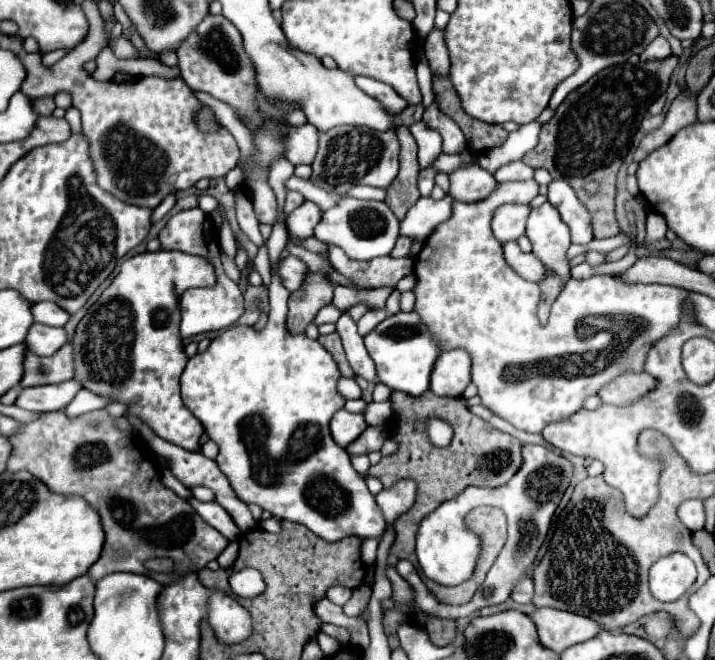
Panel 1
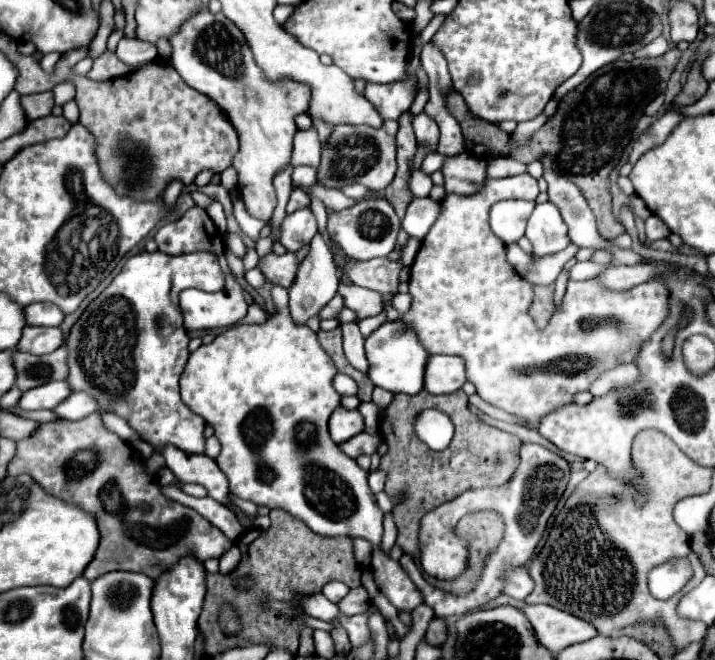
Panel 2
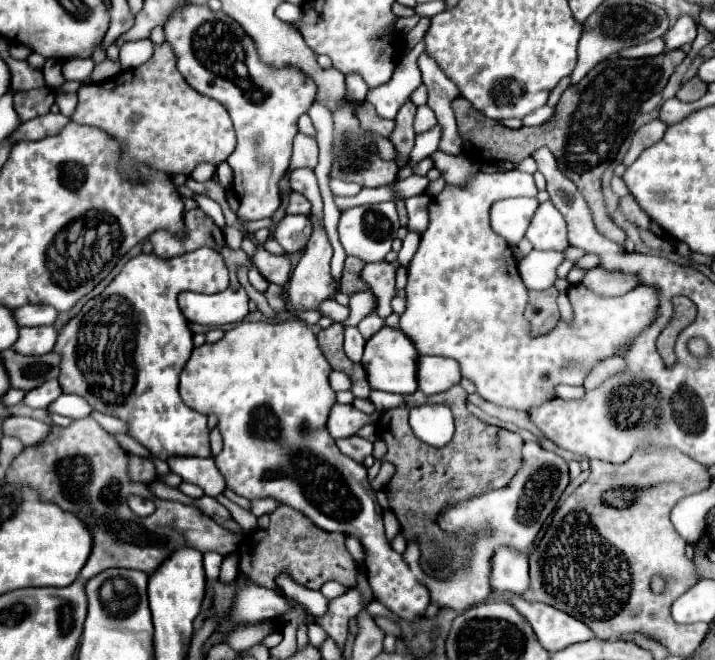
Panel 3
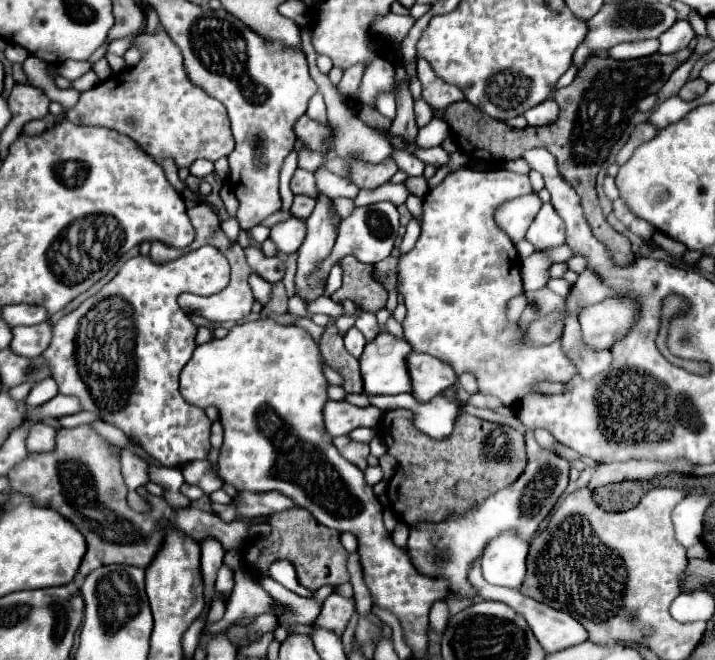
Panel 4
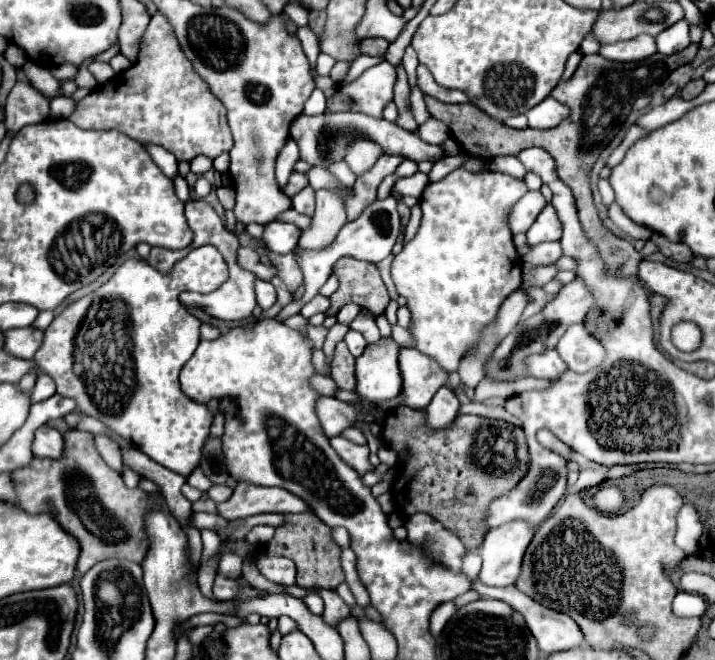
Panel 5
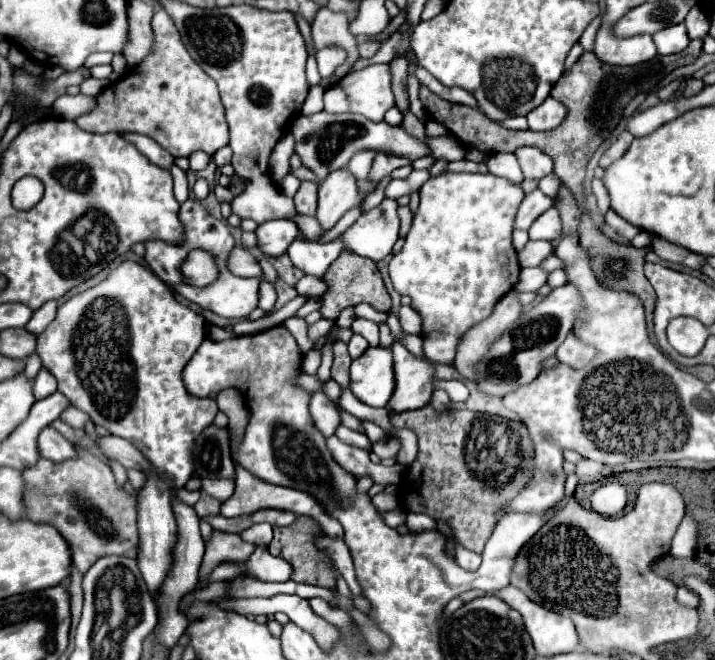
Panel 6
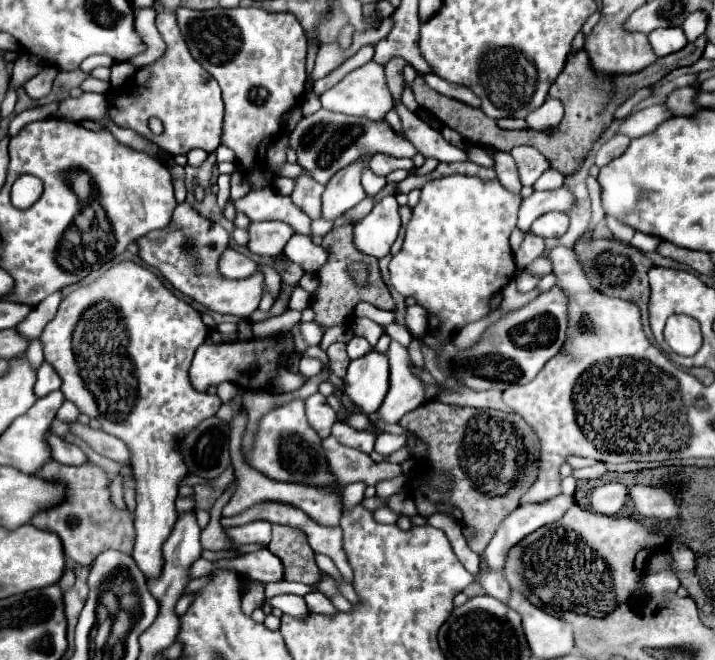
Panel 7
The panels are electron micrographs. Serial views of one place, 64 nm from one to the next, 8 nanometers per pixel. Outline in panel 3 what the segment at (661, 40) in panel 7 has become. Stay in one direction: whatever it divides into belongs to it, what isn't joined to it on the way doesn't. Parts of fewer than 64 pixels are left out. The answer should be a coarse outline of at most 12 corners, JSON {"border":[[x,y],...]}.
{"border":[[682,14],[664,34],[666,50],[690,44],[696,22]]}

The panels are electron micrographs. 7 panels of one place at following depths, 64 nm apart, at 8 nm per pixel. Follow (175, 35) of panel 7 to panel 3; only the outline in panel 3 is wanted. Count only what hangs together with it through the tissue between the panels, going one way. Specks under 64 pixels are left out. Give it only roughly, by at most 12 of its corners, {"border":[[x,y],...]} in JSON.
{"border":[[166,42],[78,88],[72,120],[120,142],[120,172],[226,162],[226,108],[188,86]]}

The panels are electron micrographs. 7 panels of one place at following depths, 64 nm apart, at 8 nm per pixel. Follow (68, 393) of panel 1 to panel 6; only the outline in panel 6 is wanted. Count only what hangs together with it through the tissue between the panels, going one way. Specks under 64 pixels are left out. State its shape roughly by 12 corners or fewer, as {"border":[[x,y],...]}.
{"border":[[40,370],[34,380],[34,398],[56,392],[56,378]]}

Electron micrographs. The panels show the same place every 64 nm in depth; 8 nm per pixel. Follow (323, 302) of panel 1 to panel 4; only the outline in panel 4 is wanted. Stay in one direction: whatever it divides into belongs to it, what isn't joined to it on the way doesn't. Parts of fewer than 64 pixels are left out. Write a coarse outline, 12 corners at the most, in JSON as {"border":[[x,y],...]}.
{"border":[[320,200],[306,220],[298,250],[296,296],[306,304],[324,294],[326,282],[310,282],[316,264],[336,242],[330,200]]}

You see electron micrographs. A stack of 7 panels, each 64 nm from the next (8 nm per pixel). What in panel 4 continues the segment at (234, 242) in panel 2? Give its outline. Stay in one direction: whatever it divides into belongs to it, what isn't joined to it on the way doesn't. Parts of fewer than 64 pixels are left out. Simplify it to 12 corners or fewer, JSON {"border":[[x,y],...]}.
{"border":[[236,218],[221,223],[230,240],[237,241],[241,228]]}

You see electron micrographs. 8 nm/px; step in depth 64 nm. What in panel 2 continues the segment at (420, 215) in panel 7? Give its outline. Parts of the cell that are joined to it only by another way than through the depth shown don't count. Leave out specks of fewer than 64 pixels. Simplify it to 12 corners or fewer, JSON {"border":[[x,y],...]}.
{"border":[[530,174],[444,210],[401,320],[538,428],[668,318],[662,282],[569,280],[544,330],[488,224]]}

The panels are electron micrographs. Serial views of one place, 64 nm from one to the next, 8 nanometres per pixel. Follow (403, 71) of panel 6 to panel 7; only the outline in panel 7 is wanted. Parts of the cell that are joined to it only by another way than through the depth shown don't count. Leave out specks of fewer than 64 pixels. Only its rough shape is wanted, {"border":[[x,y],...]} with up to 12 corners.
{"border":[[390,60],[386,68],[388,88],[396,102],[404,90],[402,70],[406,60]]}

